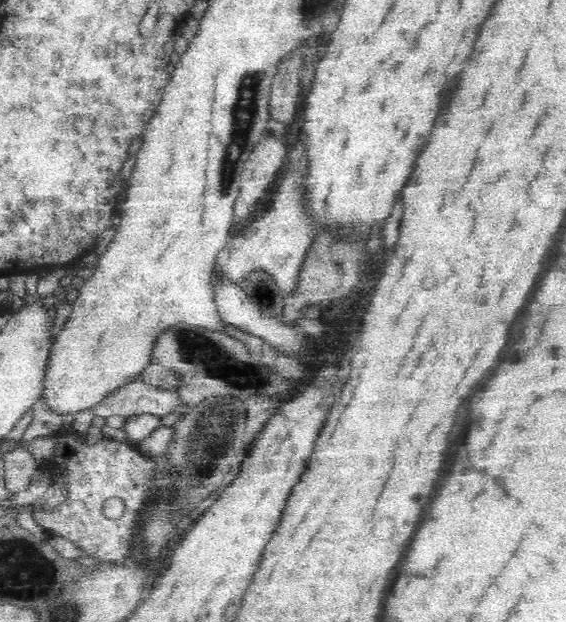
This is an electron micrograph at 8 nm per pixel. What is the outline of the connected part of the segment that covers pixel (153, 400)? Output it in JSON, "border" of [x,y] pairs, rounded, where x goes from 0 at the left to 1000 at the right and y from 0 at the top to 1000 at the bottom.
{"border":[[[249,609],[203,625],[161,654],[161,666],[187,675],[200,666],[210,666],[221,674],[235,666],[261,662],[284,672],[320,650],[314,632],[307,627],[283,627],[256,617]]]}

